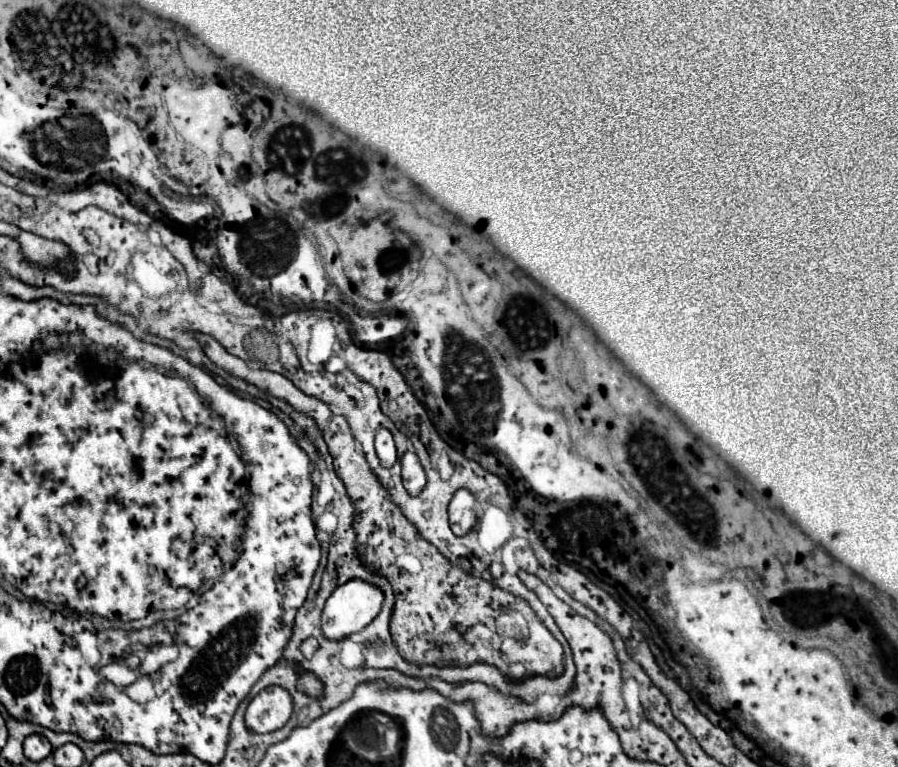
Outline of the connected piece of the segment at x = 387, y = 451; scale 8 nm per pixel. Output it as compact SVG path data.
M378 429L378 433L376 433L376 453L378 453L380 465L386 465L386 469L390 469L396 463L396 447L394 447L392 433L388 429Z

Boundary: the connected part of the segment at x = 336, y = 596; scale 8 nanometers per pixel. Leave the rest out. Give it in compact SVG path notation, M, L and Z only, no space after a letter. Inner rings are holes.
M352 579L344 585L340 585L326 601L324 605L324 611L322 611L322 633L326 639L332 639L332 641L340 641L340 639L346 639L350 637L352 633L364 629L378 613L380 613L380 607L382 607L382 591L370 583L364 583L360 579Z

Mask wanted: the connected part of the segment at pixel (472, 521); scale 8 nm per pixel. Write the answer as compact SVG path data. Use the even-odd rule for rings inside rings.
M458 489L456 495L450 501L448 513L450 513L450 529L454 531L454 535L462 537L468 531L472 531L476 527L476 511L474 511L476 499L472 497L470 491L466 489Z

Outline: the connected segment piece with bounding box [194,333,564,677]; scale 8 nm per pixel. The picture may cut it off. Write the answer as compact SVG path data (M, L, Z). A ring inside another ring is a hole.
M194 333L194 337L214 365L222 367L232 377L244 379L246 383L256 385L258 389L270 393L272 397L290 403L296 411L316 421L318 429L324 435L328 451L334 459L334 471L342 479L348 497L354 503L354 531L358 537L356 545L358 549L364 549L364 565L366 569L374 569L374 573L382 573L390 581L396 593L396 605L390 619L390 633L404 661L414 665L436 665L436 667L448 667L448 665L470 667L474 663L488 663L502 671L508 661L520 661L524 665L530 665L526 661L536 659L536 675L560 677L564 673L562 645L542 625L542 621L534 615L534 611L526 601L514 597L512 593L496 587L490 581L472 577L470 573L462 571L456 563L448 561L432 543L420 537L416 527L390 501L388 491L378 483L376 475L368 467L364 453L342 415L334 415L324 401L302 393L284 375L266 369L260 371L250 369L242 359L230 355L214 337L204 333ZM510 611L518 611L524 615L528 625L526 639L516 641L512 637L504 637L494 631L492 647L486 647L480 639L468 641L468 637L464 637L464 633L472 625L478 623L484 623L488 627L496 625L496 617Z

